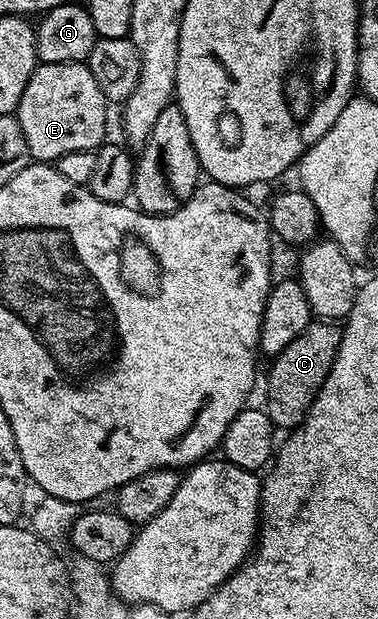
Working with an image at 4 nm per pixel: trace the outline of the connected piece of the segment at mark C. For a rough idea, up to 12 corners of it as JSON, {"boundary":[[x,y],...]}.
{"boundary":[[311,320],[271,360],[266,414],[279,430],[306,418],[342,330]]}

